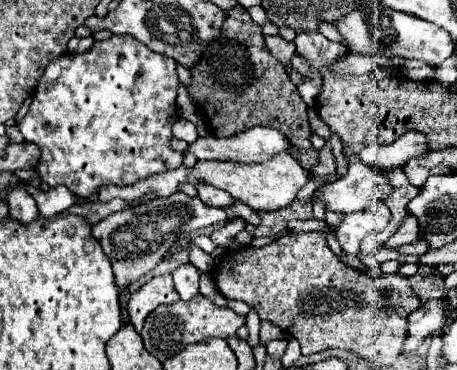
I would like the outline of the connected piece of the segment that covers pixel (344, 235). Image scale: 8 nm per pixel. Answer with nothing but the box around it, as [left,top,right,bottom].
[335,211,387,255]

